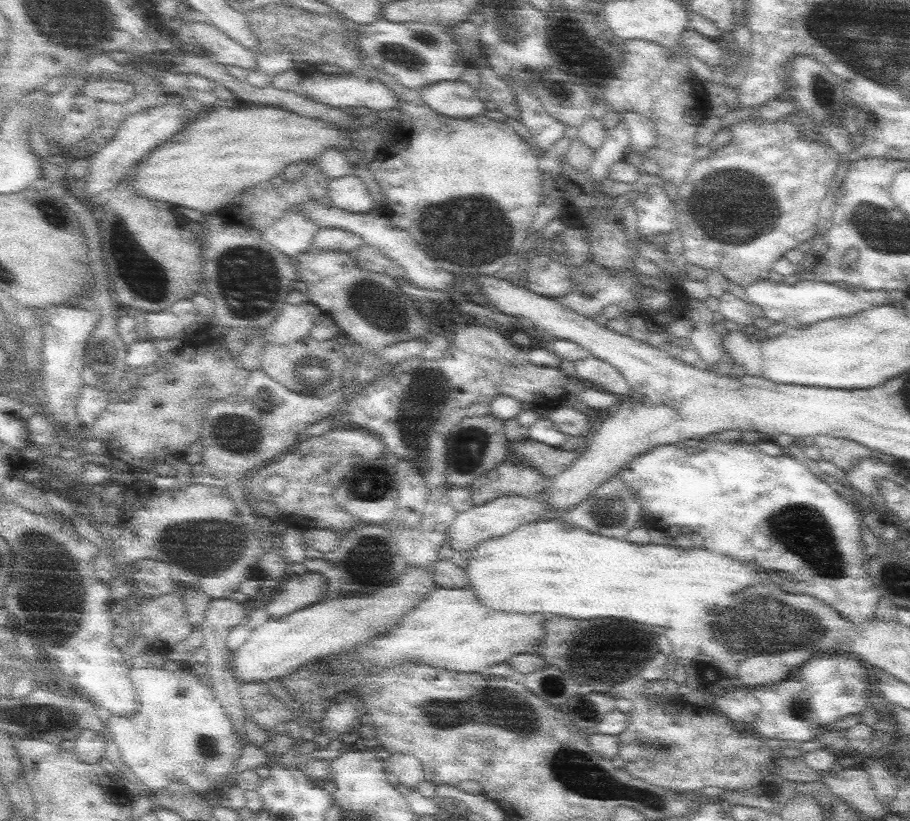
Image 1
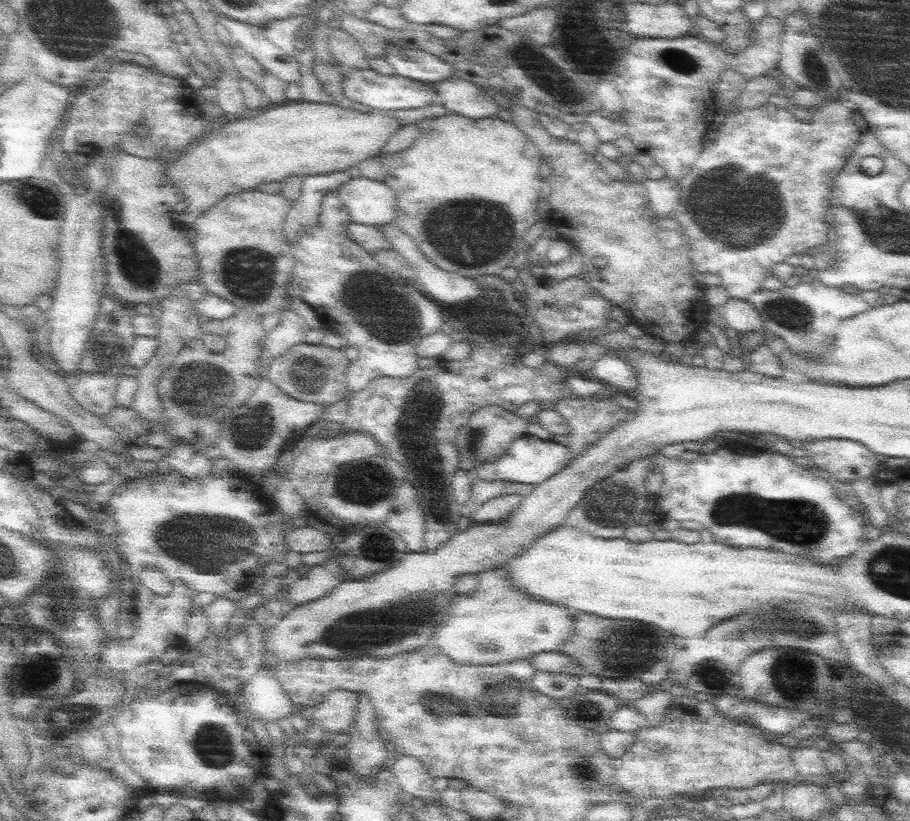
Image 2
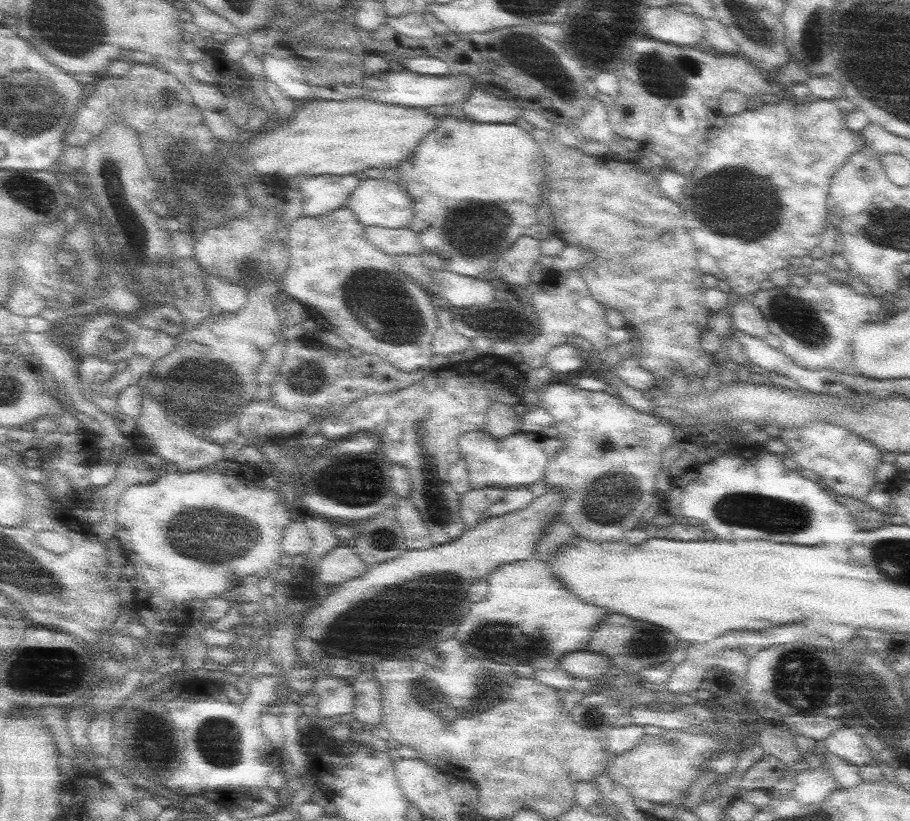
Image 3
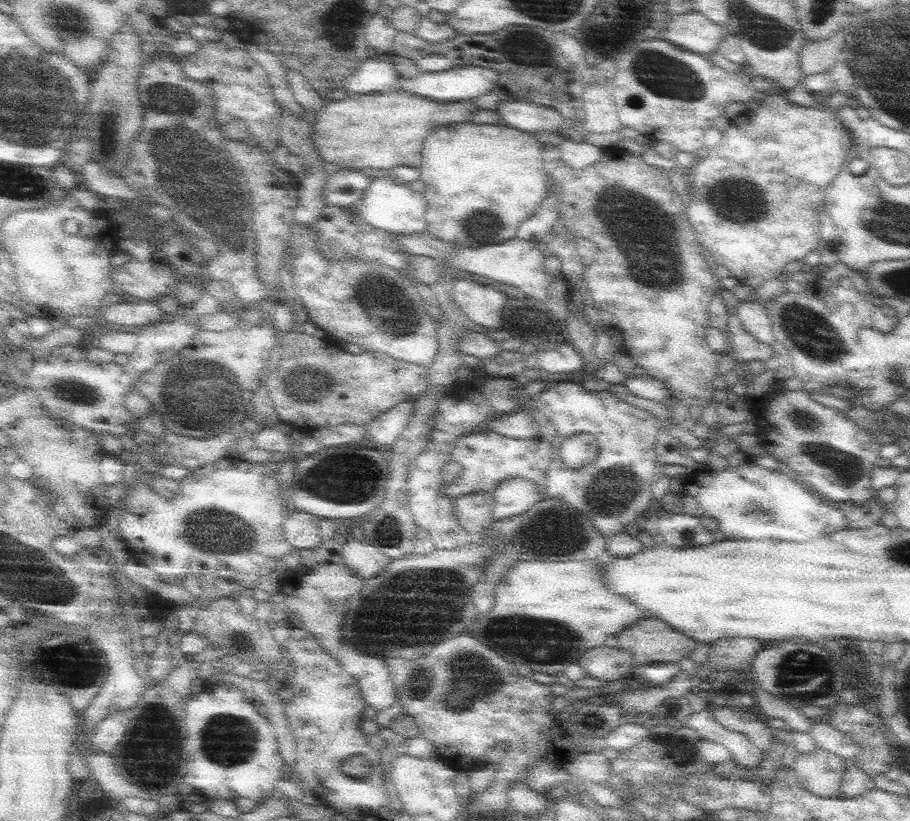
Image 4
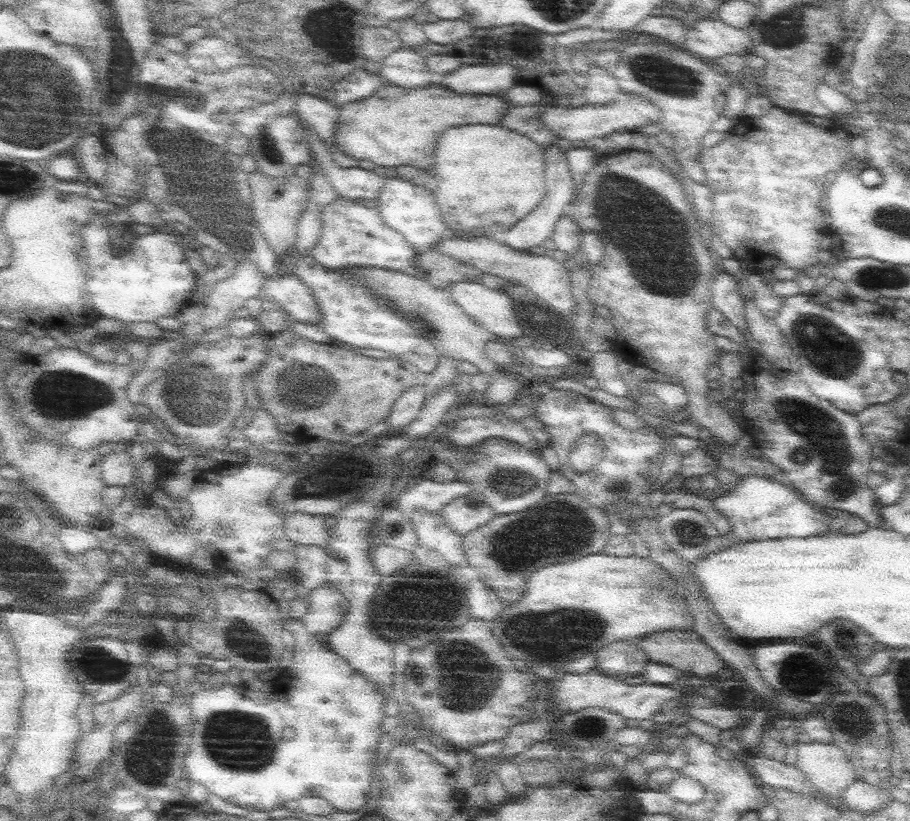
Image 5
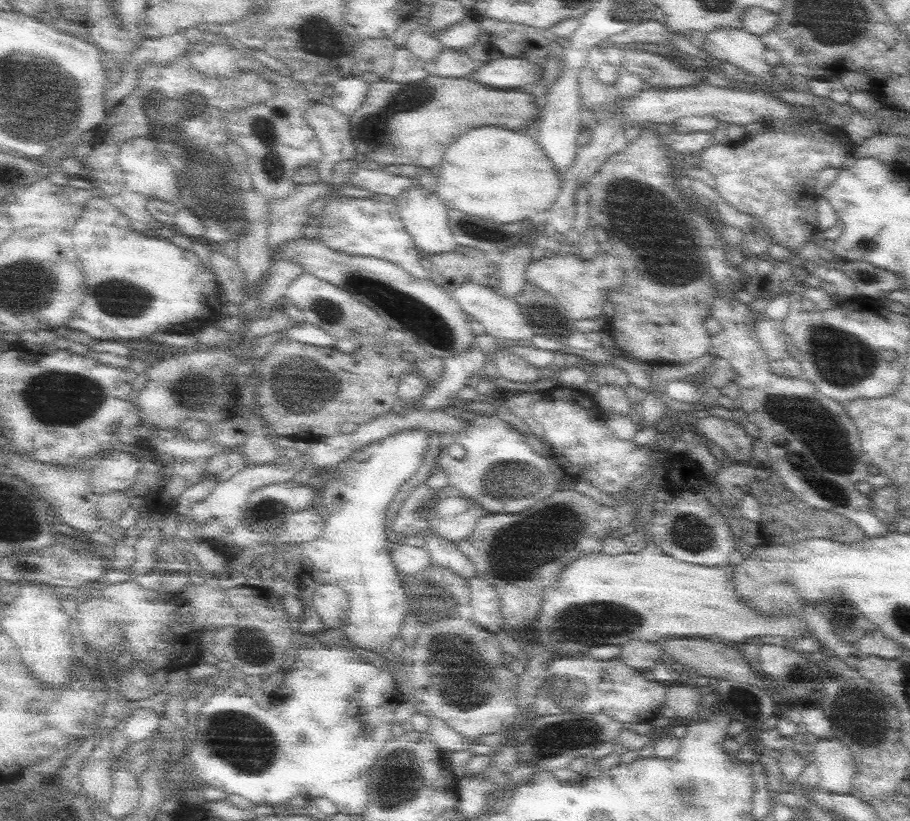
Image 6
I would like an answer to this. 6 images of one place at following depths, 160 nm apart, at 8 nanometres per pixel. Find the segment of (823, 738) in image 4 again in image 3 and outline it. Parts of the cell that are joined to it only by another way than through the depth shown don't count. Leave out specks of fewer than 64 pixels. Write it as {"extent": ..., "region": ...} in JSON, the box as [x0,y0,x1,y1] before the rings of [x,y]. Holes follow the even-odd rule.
{"extent":[824,726,878,767],"region":[[[844,726],[826,737],[824,742],[827,753],[844,758],[855,766],[863,767],[878,763],[865,740],[854,729]]]}

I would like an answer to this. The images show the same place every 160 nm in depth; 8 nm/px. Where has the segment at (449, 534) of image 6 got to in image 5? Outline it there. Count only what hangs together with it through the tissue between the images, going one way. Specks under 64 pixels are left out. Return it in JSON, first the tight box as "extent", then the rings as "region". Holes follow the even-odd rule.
{"extent":[441,490,496,535],"region":[[[474,490],[455,498],[441,510],[441,516],[447,525],[463,535],[488,524],[496,515],[495,510],[485,501],[484,495]]]}

